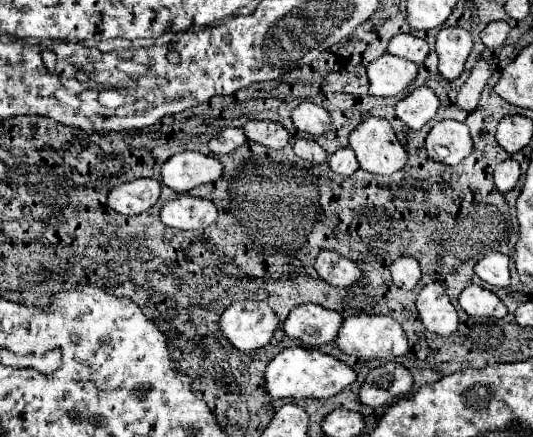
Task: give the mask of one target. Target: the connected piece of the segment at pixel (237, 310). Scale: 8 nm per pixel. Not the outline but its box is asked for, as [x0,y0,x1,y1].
[219,300,279,352]

